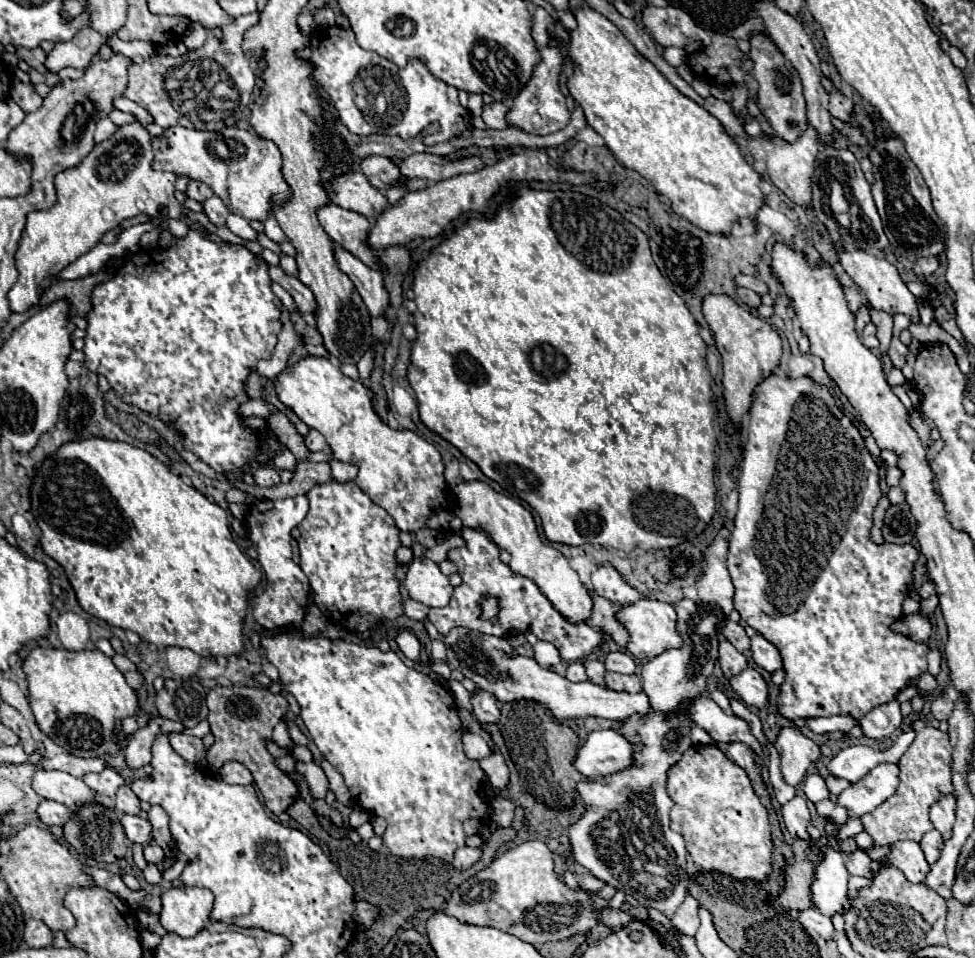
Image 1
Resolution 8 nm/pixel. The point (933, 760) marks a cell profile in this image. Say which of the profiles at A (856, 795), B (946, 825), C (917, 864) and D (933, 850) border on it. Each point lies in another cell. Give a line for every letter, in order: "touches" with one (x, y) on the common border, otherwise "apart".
A: touches (889, 796)
B: touches (934, 804)
C: touches (905, 839)
D: touches (924, 834)

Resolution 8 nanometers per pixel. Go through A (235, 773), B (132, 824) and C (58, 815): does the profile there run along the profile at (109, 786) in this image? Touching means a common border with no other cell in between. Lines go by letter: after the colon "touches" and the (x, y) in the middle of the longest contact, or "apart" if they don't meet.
A: apart
B: apart
C: apart

